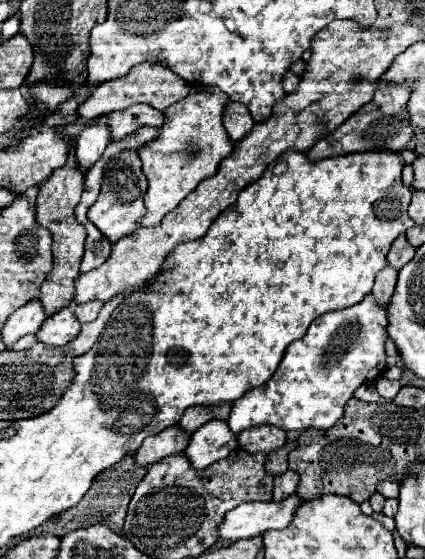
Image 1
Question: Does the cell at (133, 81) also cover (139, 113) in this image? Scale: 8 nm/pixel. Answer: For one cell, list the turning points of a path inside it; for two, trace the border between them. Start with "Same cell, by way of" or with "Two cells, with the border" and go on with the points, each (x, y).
Two cells, with the border (107, 115), (110, 112), (124, 110), (124, 108), (129, 108), (131, 105), (139, 103), (144, 103), (153, 106), (156, 110), (163, 111)

